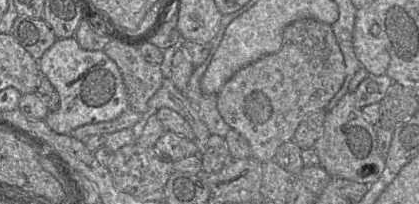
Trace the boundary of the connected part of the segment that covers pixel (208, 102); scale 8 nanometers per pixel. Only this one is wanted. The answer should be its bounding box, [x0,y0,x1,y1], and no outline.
[184,56,231,137]

